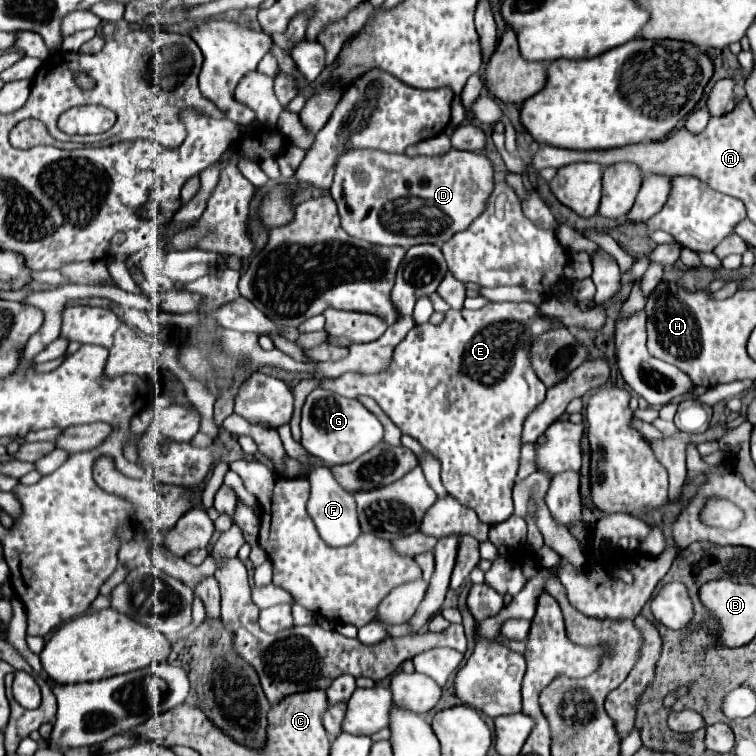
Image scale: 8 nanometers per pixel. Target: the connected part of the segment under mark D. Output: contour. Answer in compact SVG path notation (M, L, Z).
M451 148L443 156L393 156L381 150L349 150L339 158L335 180L329 194L339 206L341 228L349 236L359 240L369 240L379 246L401 246L411 248L415 244L437 244L441 246L449 236L469 228L469 224L481 216L485 202L493 192L493 164L485 154L463 152Z

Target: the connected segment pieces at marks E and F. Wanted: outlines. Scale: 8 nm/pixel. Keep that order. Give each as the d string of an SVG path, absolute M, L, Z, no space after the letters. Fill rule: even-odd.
M491 302L481 310L449 310L445 314L445 320L437 326L433 324L421 324L409 330L409 334L405 336L403 342L397 344L395 352L393 352L393 360L387 372L383 374L375 374L375 376L361 376L361 374L343 374L339 378L327 378L319 384L319 388L347 396L347 398L355 398L355 396L371 396L385 414L389 414L389 418L401 428L403 434L409 434L413 438L417 438L425 450L429 450L439 462L441 462L441 480L447 488L447 492L459 500L463 506L471 508L477 512L479 520L485 524L499 524L503 520L507 520L509 516L513 516L513 500L511 500L511 488L513 482L517 478L517 468L519 468L519 452L521 452L521 424L525 422L525 416L529 416L529 412L533 412L533 408L537 408L537 404L541 404L541 400L545 400L545 384L541 380L537 380L537 374L533 372L531 364L529 364L529 344L541 334L541 332L549 332L553 328L561 328L557 318L547 318L543 316L537 306L521 302L521 304L513 304L513 302Z
M323 466L313 468L307 478L311 482L307 512L313 518L317 532L323 538L323 542L329 544L329 546L349 546L349 544L353 544L357 540L357 536L361 534L357 512L355 512L355 498L345 488L341 488L341 484L337 484L335 476Z

